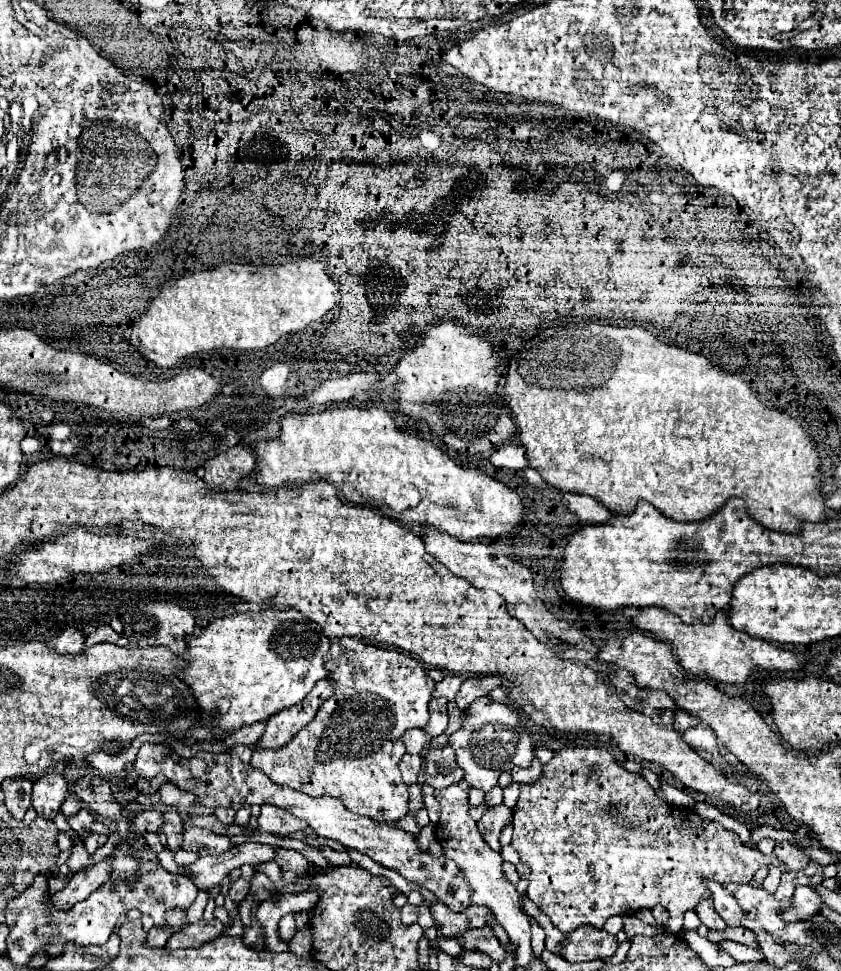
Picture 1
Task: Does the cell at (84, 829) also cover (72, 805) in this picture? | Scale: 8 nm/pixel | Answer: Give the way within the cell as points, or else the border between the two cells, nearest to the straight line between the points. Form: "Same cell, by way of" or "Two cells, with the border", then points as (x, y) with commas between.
Two cells, with the border (67, 818), (73, 817), (74, 815), (76, 815), (76, 813), (78, 813), (78, 811), (80, 811), (80, 809), (83, 809), (84, 807)

